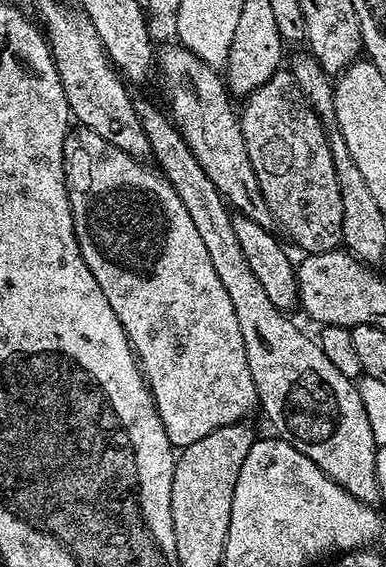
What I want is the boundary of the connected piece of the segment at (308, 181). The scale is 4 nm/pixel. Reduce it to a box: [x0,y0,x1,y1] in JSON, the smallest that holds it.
[239,72,343,255]

